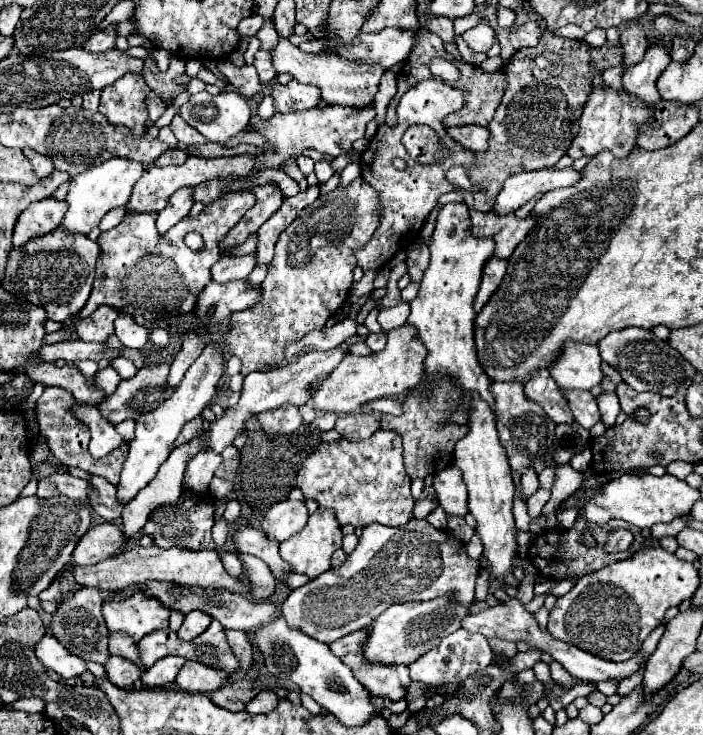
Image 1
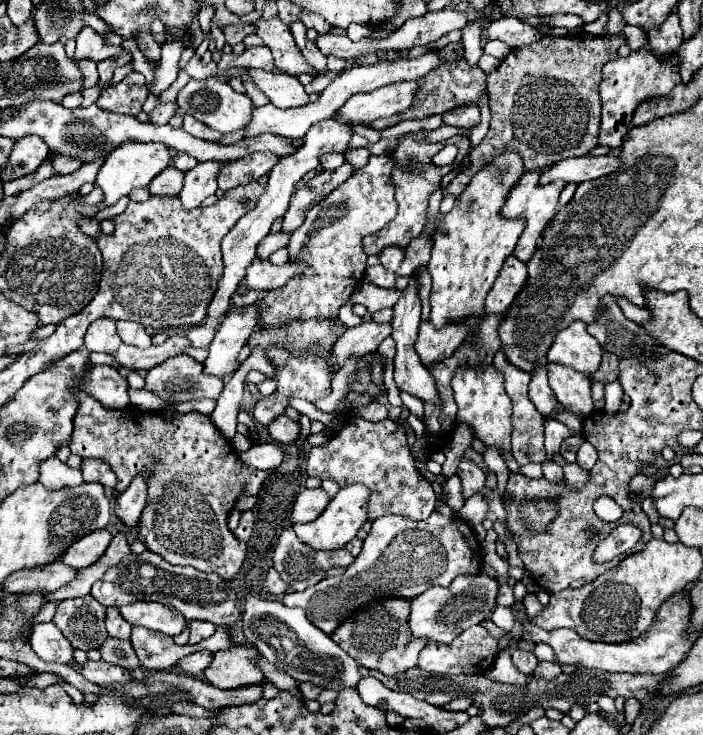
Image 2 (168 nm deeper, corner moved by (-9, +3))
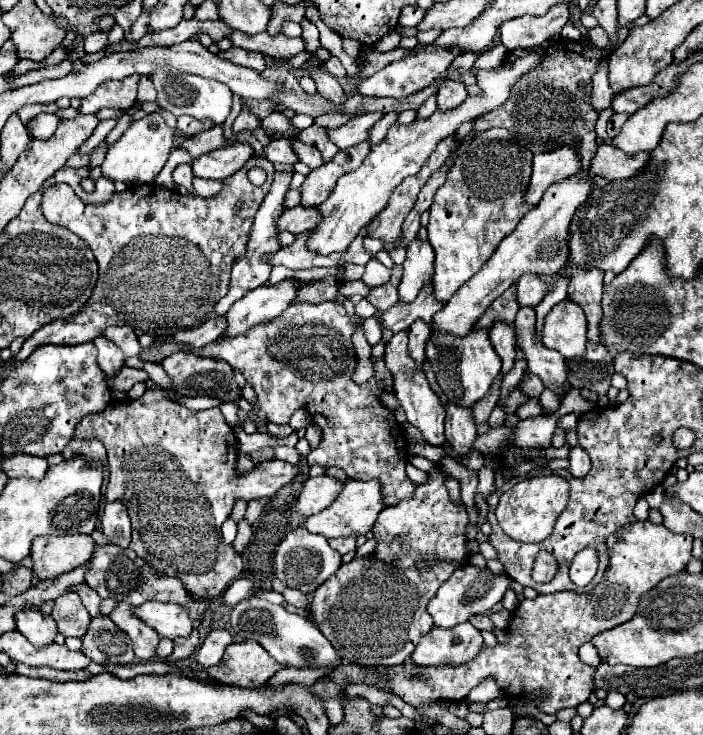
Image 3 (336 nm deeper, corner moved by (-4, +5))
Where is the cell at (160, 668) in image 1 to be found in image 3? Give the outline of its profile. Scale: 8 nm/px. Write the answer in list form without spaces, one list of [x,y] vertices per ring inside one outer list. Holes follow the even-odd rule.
[[[212,631],[204,643],[200,645],[198,653],[196,653],[196,661],[198,665],[202,665],[204,669],[220,663],[222,659],[222,653],[226,649],[226,645],[232,643],[232,635],[228,631]]]

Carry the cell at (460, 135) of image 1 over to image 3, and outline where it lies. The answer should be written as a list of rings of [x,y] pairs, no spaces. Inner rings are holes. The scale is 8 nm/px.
[[[444,81],[436,101],[438,101],[438,109],[440,111],[450,111],[456,109],[460,103],[464,103],[464,99],[468,99],[468,91],[464,87],[464,83],[454,83],[454,81]]]

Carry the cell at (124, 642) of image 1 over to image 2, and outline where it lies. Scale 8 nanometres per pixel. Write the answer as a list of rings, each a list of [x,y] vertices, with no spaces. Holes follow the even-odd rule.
[[[107,607],[105,625],[107,625],[109,635],[113,635],[113,637],[129,637],[129,633],[131,633],[131,625],[121,617],[117,607]]]

